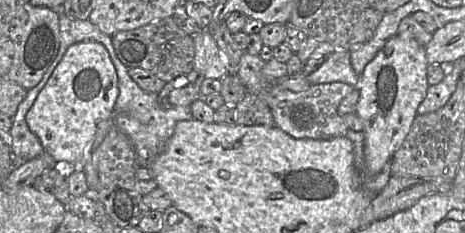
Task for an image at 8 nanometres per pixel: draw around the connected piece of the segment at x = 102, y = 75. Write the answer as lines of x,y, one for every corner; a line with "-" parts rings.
95,41
71,45
26,114
26,123
40,140
44,152
56,161
74,164
82,160
85,146
94,140
98,124
112,118
119,95
118,77
106,48

